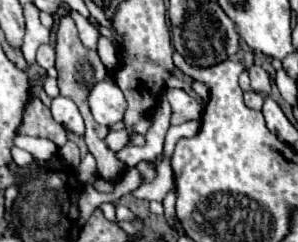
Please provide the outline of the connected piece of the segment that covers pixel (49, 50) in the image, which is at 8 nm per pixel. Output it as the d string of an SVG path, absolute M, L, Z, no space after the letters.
M41 44L37 50L37 64L43 68L51 68L55 64L55 48L51 44Z

